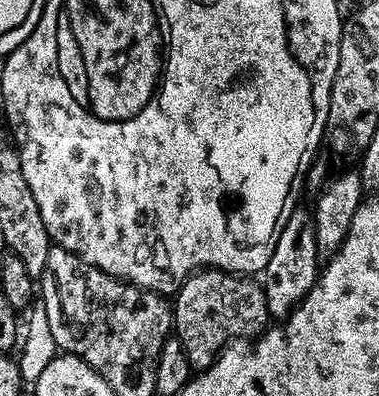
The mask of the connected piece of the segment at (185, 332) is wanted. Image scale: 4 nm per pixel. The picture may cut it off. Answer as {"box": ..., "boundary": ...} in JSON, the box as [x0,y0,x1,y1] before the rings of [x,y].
{"box":[171,266,271,370],"boundary":[[[216,266],[198,270],[188,276],[181,287],[176,289],[171,307],[173,310],[173,332],[179,338],[183,350],[187,354],[190,365],[194,369],[204,370],[216,360],[222,348],[230,343],[231,338],[256,338],[270,327],[271,317],[267,310],[267,298],[260,279],[239,272],[222,272]]]}

